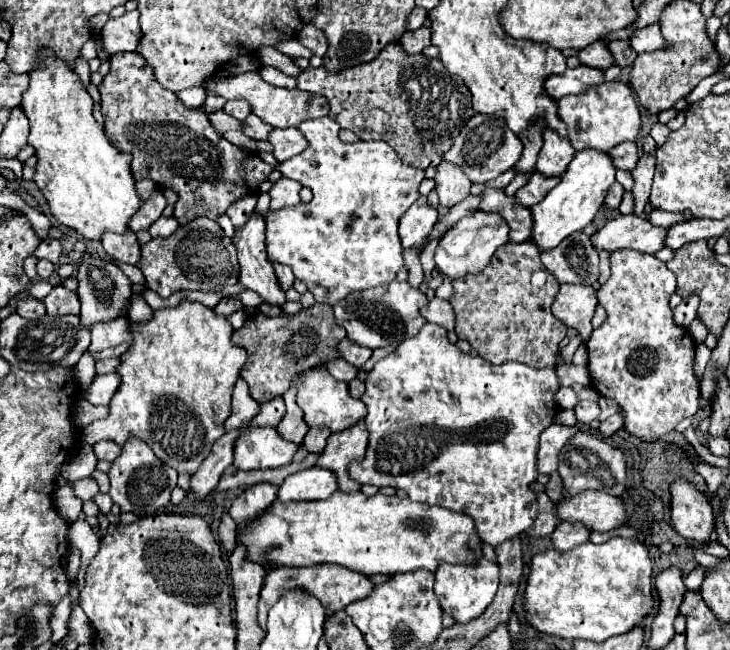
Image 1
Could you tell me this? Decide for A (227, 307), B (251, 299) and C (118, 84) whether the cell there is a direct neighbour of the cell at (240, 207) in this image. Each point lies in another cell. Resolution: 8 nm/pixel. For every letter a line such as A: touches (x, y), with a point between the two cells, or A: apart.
A: apart
B: apart
C: touches (238, 198)

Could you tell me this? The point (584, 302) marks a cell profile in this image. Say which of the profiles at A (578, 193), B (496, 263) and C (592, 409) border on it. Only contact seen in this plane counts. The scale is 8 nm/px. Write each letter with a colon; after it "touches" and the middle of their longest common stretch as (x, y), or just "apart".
A: apart
B: touches (552, 313)
C: apart

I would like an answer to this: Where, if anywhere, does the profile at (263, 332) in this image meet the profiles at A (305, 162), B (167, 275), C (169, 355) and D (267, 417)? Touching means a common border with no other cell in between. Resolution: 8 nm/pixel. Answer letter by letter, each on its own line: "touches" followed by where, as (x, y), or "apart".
A: touches (324, 303)
B: apart
C: touches (243, 349)
D: touches (270, 399)

